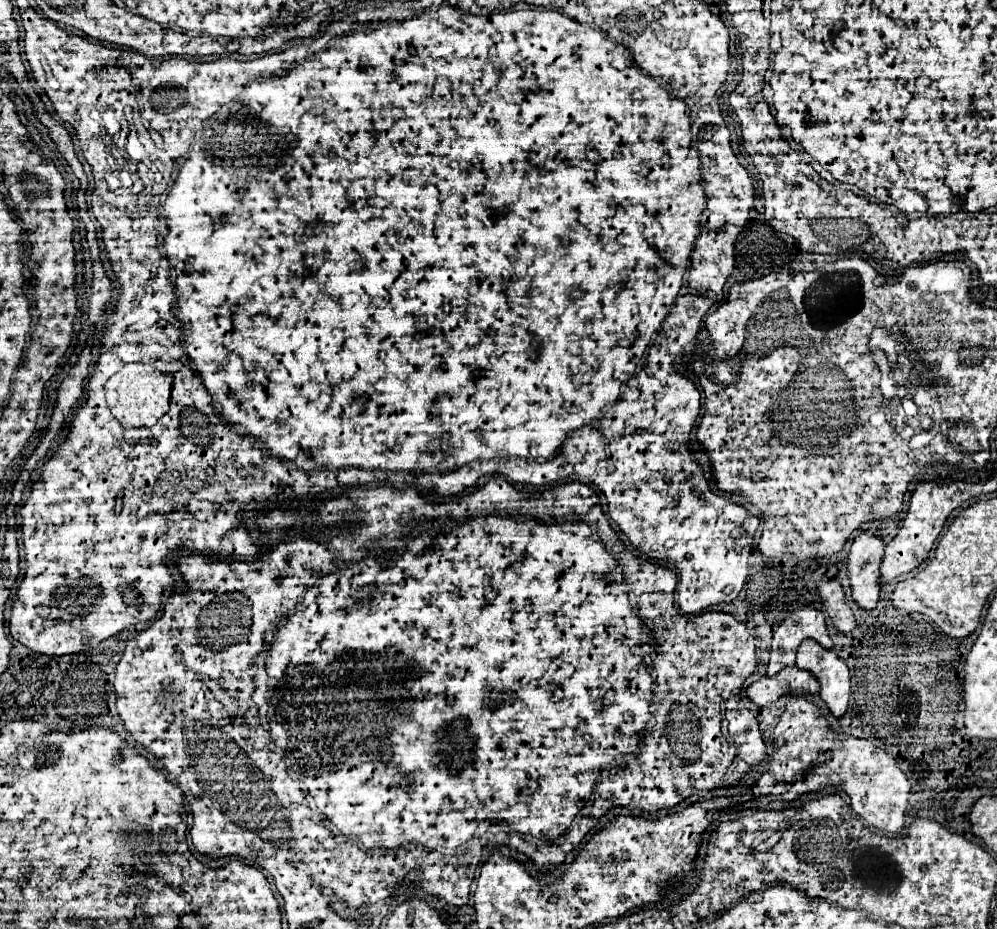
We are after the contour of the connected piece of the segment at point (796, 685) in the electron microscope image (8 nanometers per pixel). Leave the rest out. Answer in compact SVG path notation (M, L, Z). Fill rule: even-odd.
M786 666L774 676L762 676L754 684L746 688L746 696L758 704L766 706L774 700L778 700L782 694L790 694L794 690L806 690L806 692L818 692L820 684L816 682L814 674L808 670L796 668L796 666Z

